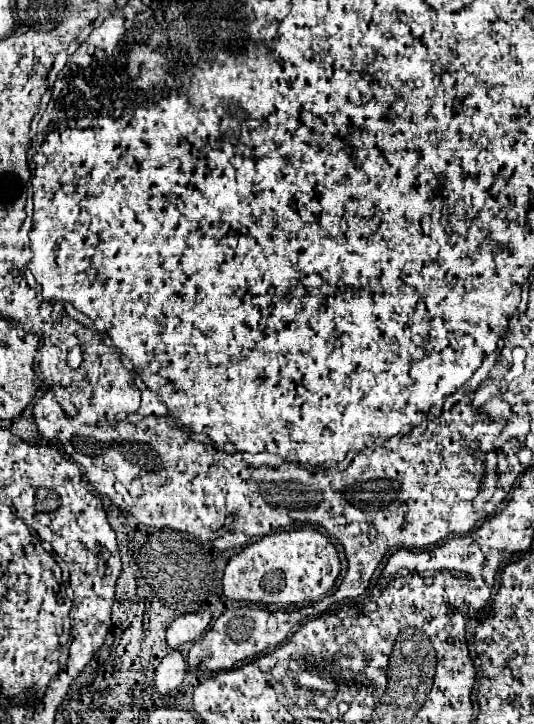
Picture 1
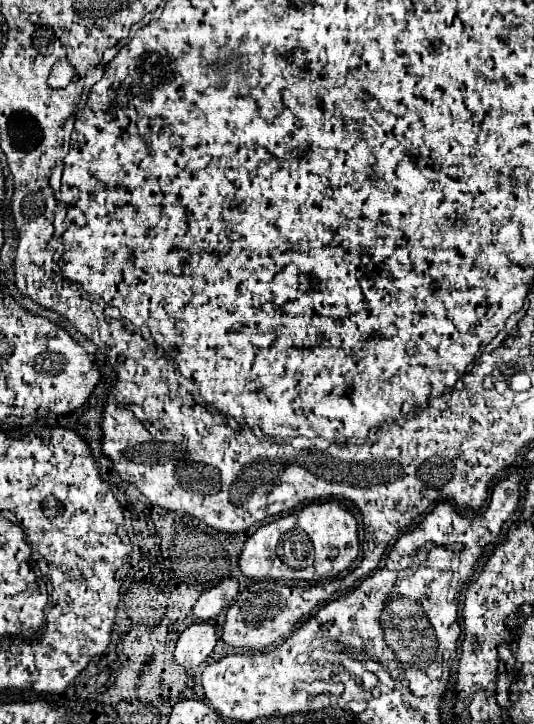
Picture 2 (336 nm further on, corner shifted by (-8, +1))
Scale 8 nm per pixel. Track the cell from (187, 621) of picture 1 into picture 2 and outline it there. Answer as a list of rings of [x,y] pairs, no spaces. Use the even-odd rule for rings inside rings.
[[[226,578],[220,584],[216,584],[214,588],[208,588],[200,594],[200,598],[196,600],[192,612],[196,618],[200,620],[212,620],[216,618],[224,608],[228,608],[232,604],[232,600],[238,594],[238,580],[236,578]]]

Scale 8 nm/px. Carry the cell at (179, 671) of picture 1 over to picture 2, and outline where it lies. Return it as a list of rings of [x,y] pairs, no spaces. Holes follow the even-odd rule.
[[[196,622],[180,634],[174,650],[174,660],[186,670],[194,670],[210,656],[214,646],[216,646],[216,628],[208,622]]]

